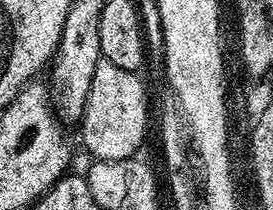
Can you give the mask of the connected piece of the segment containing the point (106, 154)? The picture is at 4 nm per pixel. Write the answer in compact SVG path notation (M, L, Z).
M99 60L96 74L92 74L92 90L88 92L88 106L82 116L80 131L86 148L95 161L120 160L133 157L146 136L146 88L138 72L129 72L107 60Z

